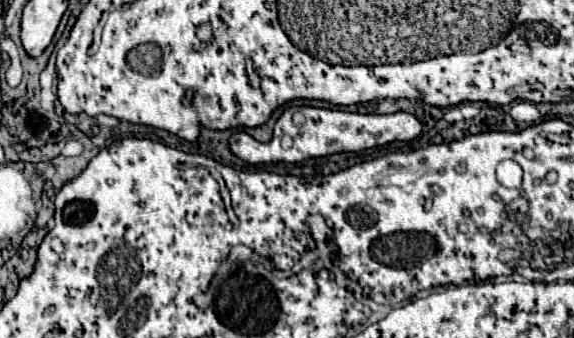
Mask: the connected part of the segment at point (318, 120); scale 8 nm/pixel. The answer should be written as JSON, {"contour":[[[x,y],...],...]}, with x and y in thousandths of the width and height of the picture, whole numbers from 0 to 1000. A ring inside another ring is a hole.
{"contour":[[[505,314],[488,337],[488,361],[481,355],[481,367],[491,367],[488,373],[491,391],[477,391],[477,402],[467,426],[446,420],[429,391],[408,391],[397,414],[401,444],[411,462],[418,462],[418,473],[425,473],[432,485],[523,479],[523,473],[533,473],[533,467],[551,467],[551,462],[564,462],[564,456],[578,456],[578,450],[627,450],[627,444],[641,444],[641,438],[652,438],[652,432],[686,420],[686,414],[714,420],[735,391],[735,367],[728,361],[728,349],[711,337],[711,331],[686,331],[686,337],[662,343],[662,337],[620,337],[620,331],[599,331],[599,325],[578,325],[578,320],[547,320],[547,314]]]}

